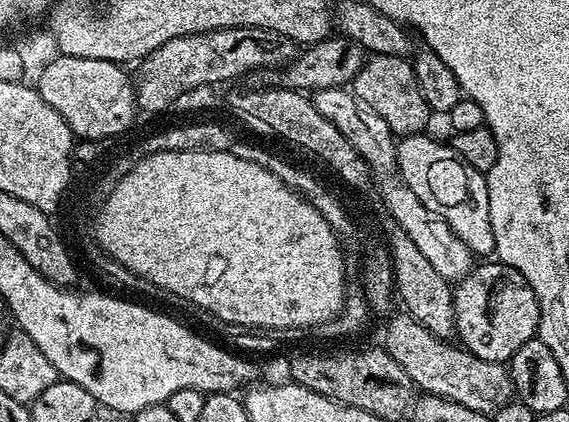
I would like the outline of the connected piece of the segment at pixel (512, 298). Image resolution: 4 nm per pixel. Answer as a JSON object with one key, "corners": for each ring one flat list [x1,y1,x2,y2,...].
{"corners":[[479,262,474,265,466,277,454,285,455,331,457,333,457,340,459,338,458,343,466,348,467,351,472,352,477,358,485,358,485,362,507,364,511,356,517,354,517,350,521,350,521,346,525,346,525,342,536,339,539,331,539,299,537,294,533,294,529,282,521,282,522,274,516,268,507,267,507,280,517,280,517,286,505,288,505,294,501,292,501,302,495,304,495,314,491,310,491,330,487,334,487,330,483,330,483,328,489,326,487,318,485,318,485,294,487,294,485,286,487,286,487,280,497,278,499,270,501,270,501,263]]}

